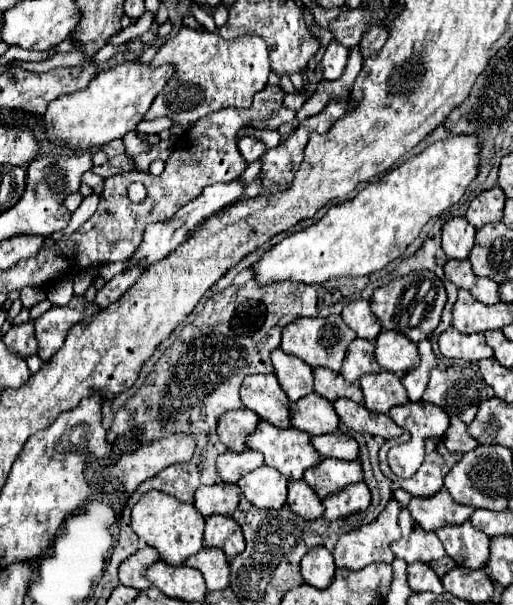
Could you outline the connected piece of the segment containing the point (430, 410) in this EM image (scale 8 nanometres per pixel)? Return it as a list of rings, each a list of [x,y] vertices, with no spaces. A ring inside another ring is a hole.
[[[407,402],[403,406],[391,408],[389,416],[399,424],[403,430],[409,430],[413,438],[441,438],[445,430],[449,428],[449,416],[435,408],[435,404],[429,402]]]

